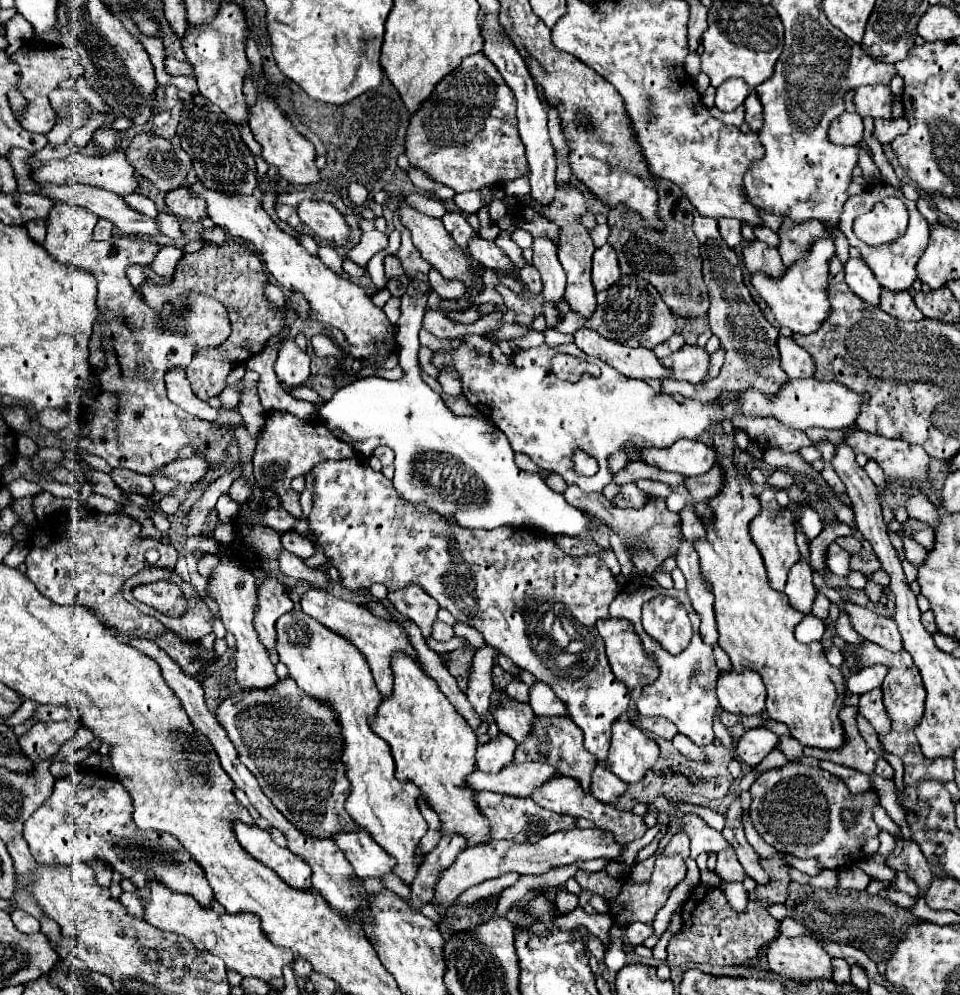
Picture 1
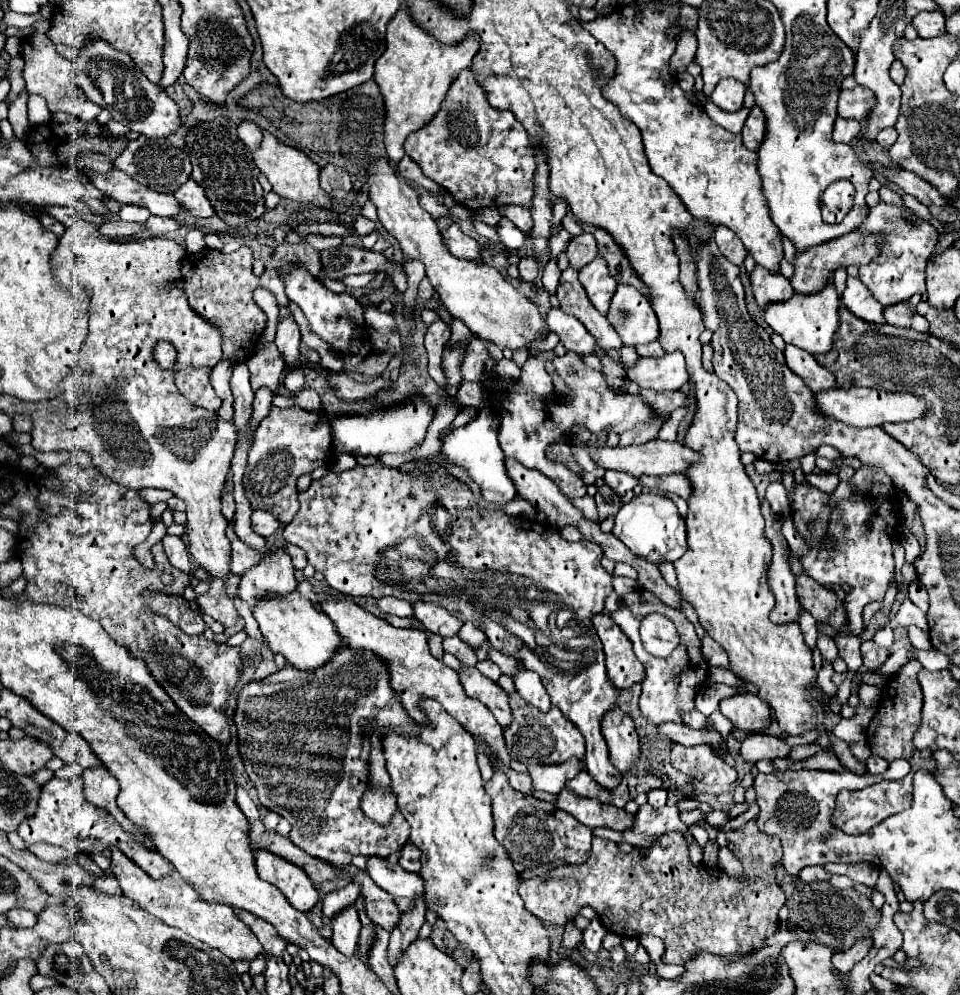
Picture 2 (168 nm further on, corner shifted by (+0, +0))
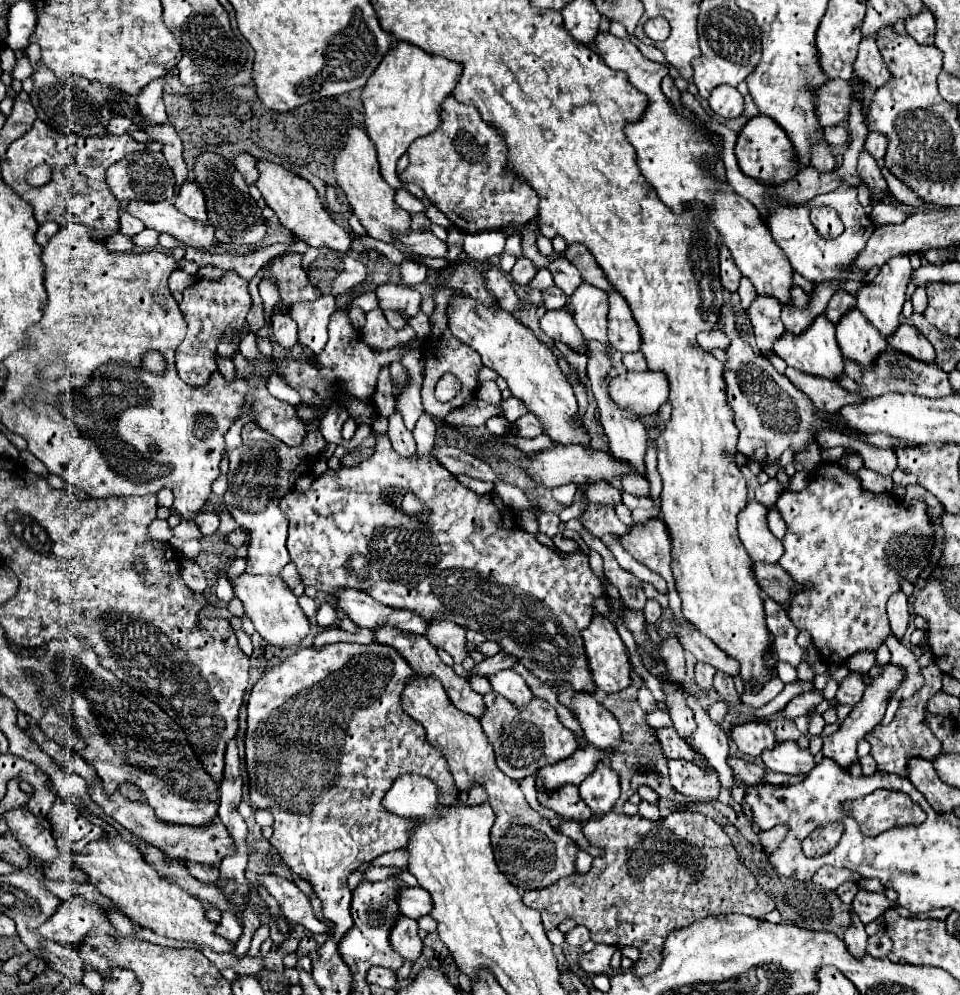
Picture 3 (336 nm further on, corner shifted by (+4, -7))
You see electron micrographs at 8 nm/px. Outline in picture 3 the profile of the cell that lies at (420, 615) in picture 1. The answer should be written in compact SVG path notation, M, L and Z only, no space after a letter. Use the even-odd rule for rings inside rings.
M430 621L426 637L434 647L442 647L454 657L454 663L462 663L466 657L466 629L452 621Z

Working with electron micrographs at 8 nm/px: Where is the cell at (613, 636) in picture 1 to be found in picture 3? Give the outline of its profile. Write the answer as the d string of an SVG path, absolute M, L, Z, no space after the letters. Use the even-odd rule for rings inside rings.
M594 615L592 623L582 631L582 637L584 637L584 647L590 659L590 669L592 669L596 687L602 689L604 693L616 693L616 691L626 689L632 683L632 677L630 677L632 663L630 663L626 645L622 643L614 623L604 615Z

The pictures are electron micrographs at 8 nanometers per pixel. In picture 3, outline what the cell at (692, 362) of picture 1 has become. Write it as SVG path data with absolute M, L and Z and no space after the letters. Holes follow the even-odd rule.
M626 371L610 379L610 397L628 411L644 417L668 401L668 377L662 371Z

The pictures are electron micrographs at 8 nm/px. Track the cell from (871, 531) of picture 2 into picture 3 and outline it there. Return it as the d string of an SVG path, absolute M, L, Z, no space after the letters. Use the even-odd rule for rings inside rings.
M824 463L822 467L818 467L810 479L810 485L802 491L784 491L780 497L778 497L778 511L782 515L782 519L786 521L788 525L788 531L782 539L784 543L784 555L780 559L780 565L794 577L794 581L802 583L804 585L804 591L798 593L790 607L788 607L788 615L792 619L792 623L804 631L808 629L812 633L812 641L816 643L816 647L820 649L820 655L822 655L822 661L824 663L844 663L850 655L858 653L858 651L866 651L866 649L878 649L884 639L890 635L890 625L888 625L888 615L886 615L886 603L888 603L888 597L898 591L898 575L902 577L908 577L912 583L916 581L916 577L920 575L922 567L926 565L928 557L930 557L930 547L932 547L932 525L928 523L928 515L926 515L926 503L922 499L914 499L910 505L902 503L902 501L896 501L896 497L892 493L872 493L868 489L862 487L860 479L856 475L850 475L846 473L842 467L838 465L832 465L832 463Z

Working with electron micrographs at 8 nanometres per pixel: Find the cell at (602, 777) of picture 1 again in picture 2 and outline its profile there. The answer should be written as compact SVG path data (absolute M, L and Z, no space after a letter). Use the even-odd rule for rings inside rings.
M582 772L582 774L578 774L578 778L566 782L566 788L578 796L584 796L584 798L596 798L600 802L612 800L612 794L608 790L602 790L602 786L598 786L594 782L594 778L590 778L588 772Z

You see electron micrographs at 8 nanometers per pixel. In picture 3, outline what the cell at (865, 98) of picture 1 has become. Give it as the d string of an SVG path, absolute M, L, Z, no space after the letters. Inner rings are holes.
M830 79L822 89L818 89L816 109L820 125L840 125L846 121L852 105L852 87L848 81Z

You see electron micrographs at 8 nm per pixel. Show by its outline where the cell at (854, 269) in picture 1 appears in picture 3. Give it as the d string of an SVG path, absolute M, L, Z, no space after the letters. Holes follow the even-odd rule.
M856 307L850 309L842 321L838 321L836 339L842 355L860 363L862 367L870 367L876 355L882 353L888 345L886 337L882 337L878 329L874 329L874 325L870 325L870 321L858 313Z

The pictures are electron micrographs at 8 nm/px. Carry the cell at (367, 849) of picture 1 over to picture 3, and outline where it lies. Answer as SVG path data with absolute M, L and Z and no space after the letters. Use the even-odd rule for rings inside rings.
M398 887L398 907L400 913L410 917L410 919L418 919L422 915L428 915L432 909L432 899L430 893L426 893L426 889L422 887Z

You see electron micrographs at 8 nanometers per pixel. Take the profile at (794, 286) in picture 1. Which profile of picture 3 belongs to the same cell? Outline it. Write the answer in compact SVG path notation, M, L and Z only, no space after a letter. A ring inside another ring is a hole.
M818 315L808 329L804 329L800 335L794 335L790 331L784 331L782 337L774 343L776 355L780 355L790 367L810 373L810 375L820 375L826 379L838 379L842 375L842 351L838 349L836 341L836 327L832 321L826 321L826 315Z

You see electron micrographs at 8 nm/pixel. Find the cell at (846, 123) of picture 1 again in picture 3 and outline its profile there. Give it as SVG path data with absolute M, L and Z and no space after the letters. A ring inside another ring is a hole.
M834 125L834 127L826 127L824 129L824 139L828 145L832 147L840 147L840 145L846 145L848 143L848 129L842 127L842 125Z

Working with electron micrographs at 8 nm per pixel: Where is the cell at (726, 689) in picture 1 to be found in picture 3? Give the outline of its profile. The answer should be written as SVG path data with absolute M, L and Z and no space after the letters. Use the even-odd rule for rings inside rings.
M748 719L742 725L732 727L730 739L744 755L750 755L750 757L758 757L764 749L772 749L776 743L768 723L756 721L756 719Z

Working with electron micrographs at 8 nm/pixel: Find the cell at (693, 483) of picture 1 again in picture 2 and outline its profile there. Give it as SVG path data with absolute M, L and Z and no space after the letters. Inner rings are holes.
M670 474L670 476L642 476L640 484L646 488L660 488L668 494L678 494L684 500L690 496L690 482L686 482L686 476L682 474Z

